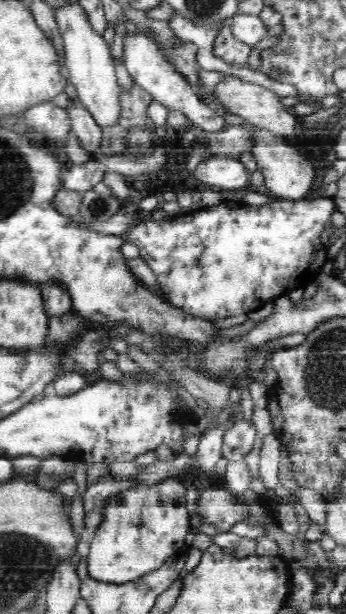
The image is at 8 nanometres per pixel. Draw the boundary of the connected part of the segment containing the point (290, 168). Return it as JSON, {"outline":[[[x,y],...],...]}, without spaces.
{"outline":[[[215,107],[215,111],[217,111],[217,115],[225,117],[228,126],[243,125],[243,127],[251,129],[251,133],[253,133],[251,152],[257,162],[257,168],[262,170],[264,183],[271,190],[271,194],[275,194],[275,197],[279,196],[279,198],[291,198],[291,200],[301,200],[311,194],[313,180],[315,180],[315,168],[311,166],[311,162],[307,158],[303,158],[299,151],[295,150],[293,145],[289,145],[287,140],[282,139],[274,132],[252,126],[243,119],[239,119],[238,116],[226,114],[221,108]]]}

